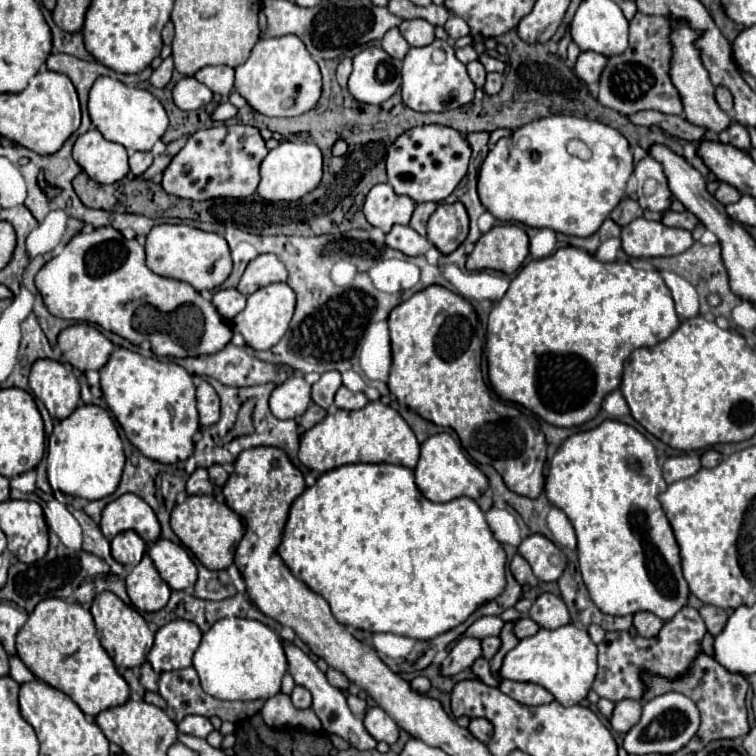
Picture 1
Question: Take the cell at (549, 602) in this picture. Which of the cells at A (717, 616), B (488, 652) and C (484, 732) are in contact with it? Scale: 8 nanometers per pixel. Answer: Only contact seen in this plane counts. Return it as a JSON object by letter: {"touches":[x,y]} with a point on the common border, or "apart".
{"A":"apart","B":"apart","C":"apart"}

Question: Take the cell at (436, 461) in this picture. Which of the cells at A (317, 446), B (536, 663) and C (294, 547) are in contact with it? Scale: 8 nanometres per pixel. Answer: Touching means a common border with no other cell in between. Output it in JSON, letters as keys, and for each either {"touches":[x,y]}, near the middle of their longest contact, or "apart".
{"A":{"touches":[419,456]},"B":"apart","C":{"touches":[432,500]}}

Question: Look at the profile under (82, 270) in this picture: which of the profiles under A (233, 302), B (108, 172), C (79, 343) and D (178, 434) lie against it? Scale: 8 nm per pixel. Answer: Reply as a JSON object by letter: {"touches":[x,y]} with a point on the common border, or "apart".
{"A":{"touches":[217,310]},"B":"apart","C":{"touches":[85,322]},"D":{"touches":[164,358]}}

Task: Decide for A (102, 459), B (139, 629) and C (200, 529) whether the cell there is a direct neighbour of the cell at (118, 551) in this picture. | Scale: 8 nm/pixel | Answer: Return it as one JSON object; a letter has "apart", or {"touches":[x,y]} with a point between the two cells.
{"A":"apart","B":"apart","C":"apart"}

